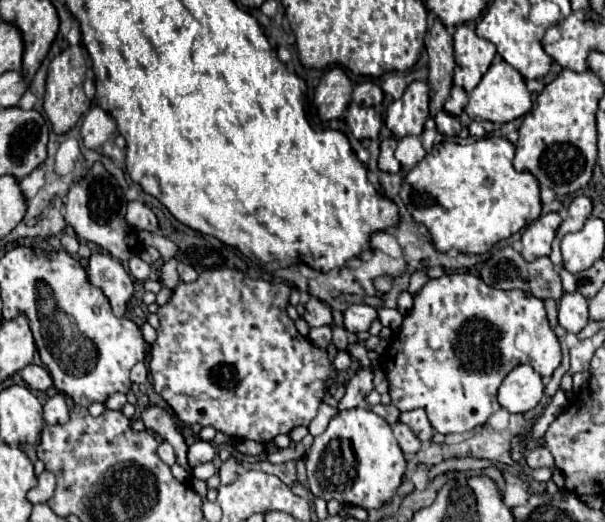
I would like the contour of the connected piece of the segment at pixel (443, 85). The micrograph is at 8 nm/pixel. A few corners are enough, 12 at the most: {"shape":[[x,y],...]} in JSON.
{"shape":[[434,18],[426,44],[430,116],[442,110],[454,72],[452,34]]}

